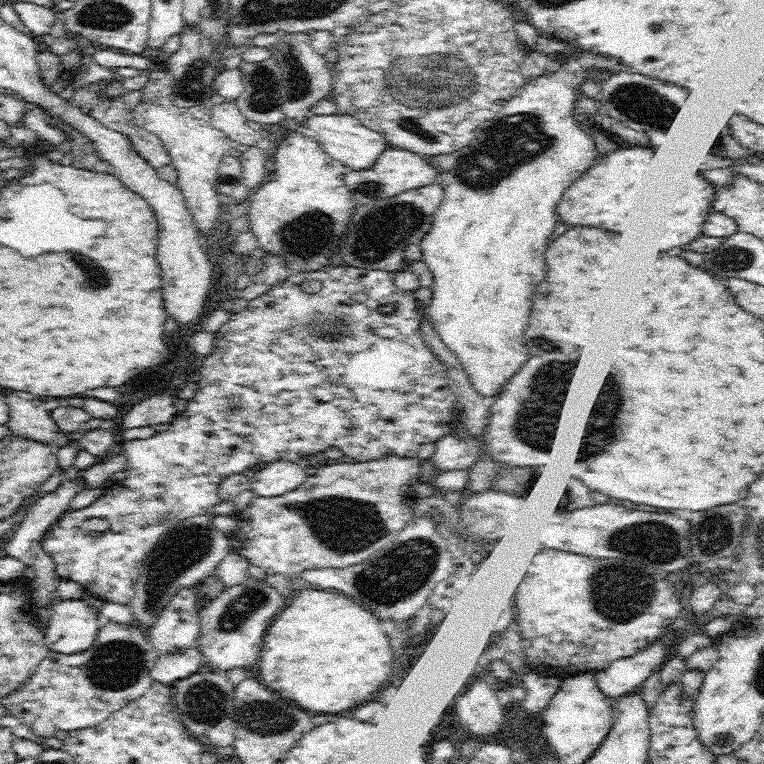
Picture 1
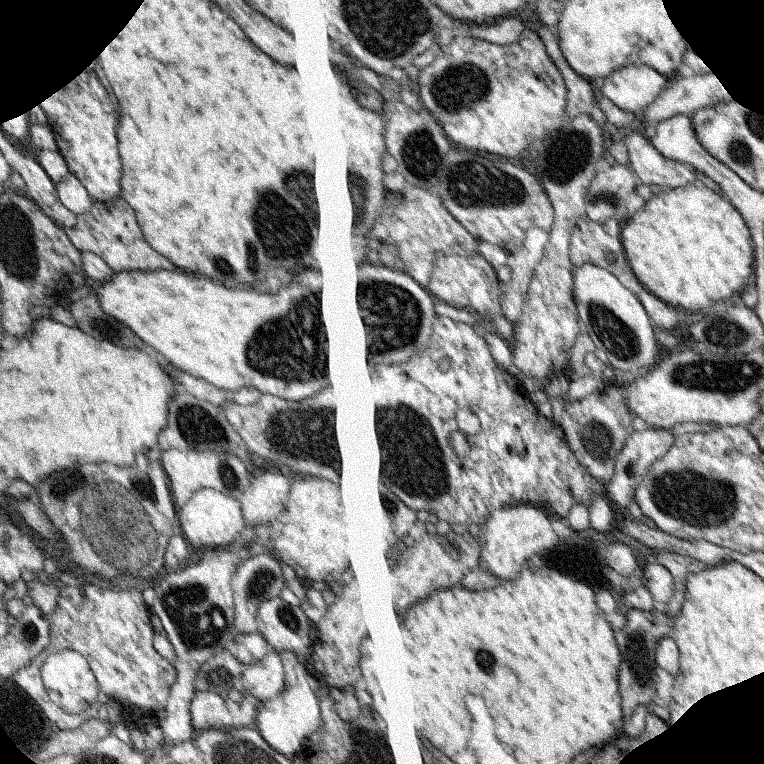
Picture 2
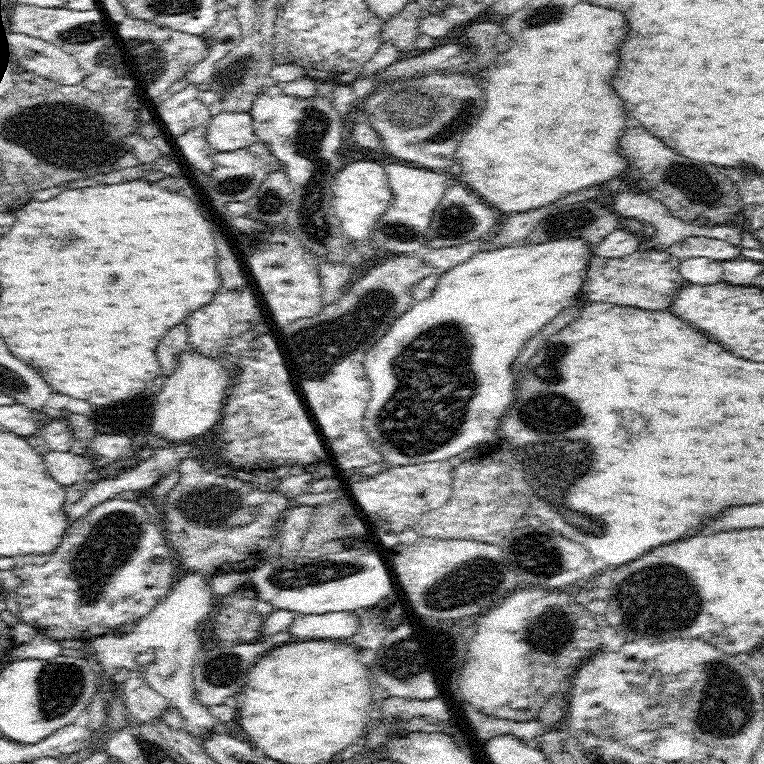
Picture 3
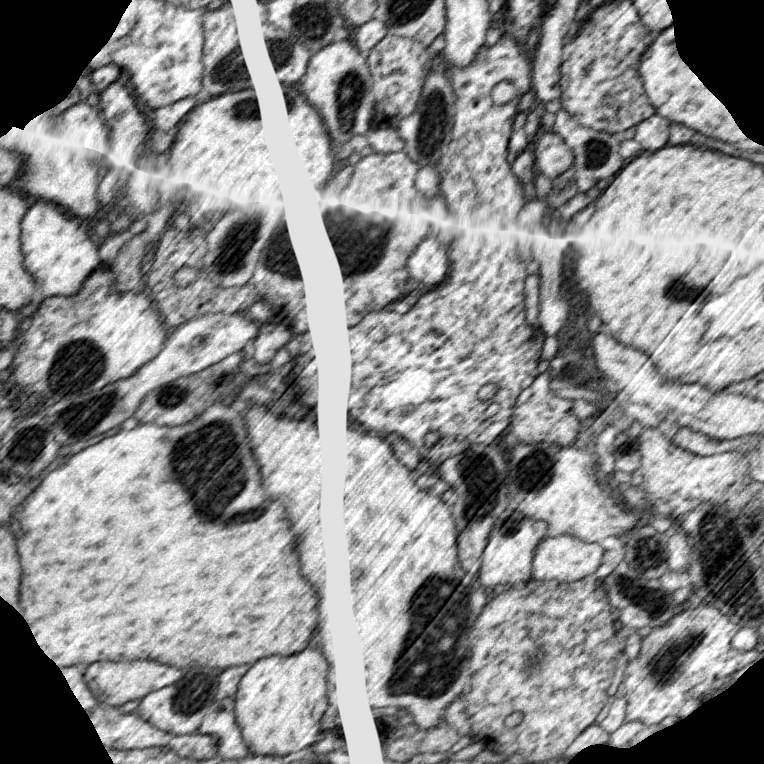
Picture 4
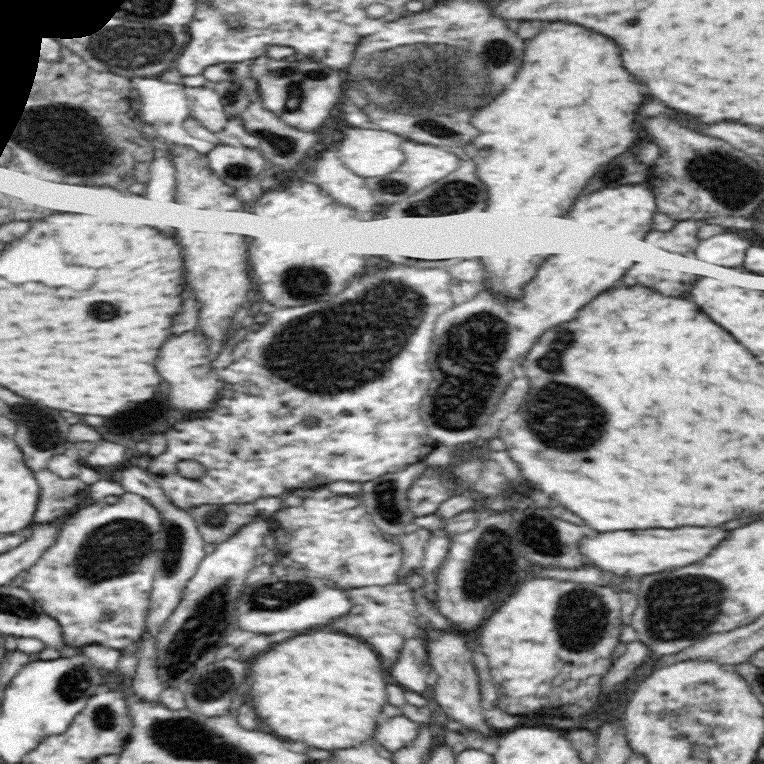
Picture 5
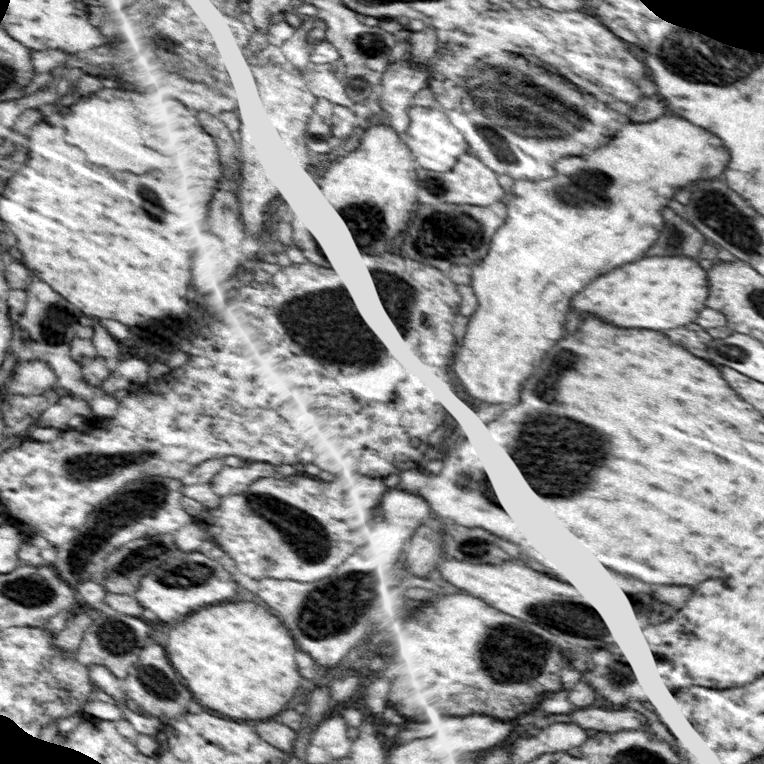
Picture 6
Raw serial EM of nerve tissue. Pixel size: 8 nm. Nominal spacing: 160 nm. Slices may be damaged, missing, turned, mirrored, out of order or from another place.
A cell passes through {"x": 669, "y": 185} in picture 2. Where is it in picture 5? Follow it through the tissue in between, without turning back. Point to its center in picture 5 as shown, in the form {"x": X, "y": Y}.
{"x": 391, "y": 737}

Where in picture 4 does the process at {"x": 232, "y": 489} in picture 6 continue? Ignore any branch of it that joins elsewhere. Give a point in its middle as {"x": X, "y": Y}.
{"x": 428, "y": 262}

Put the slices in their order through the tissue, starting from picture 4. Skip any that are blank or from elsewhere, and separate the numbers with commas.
4, 1, 6, 5, 2, 3

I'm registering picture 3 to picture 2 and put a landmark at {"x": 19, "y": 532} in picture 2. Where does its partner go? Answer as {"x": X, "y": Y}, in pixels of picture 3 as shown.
{"x": 471, "y": 20}

